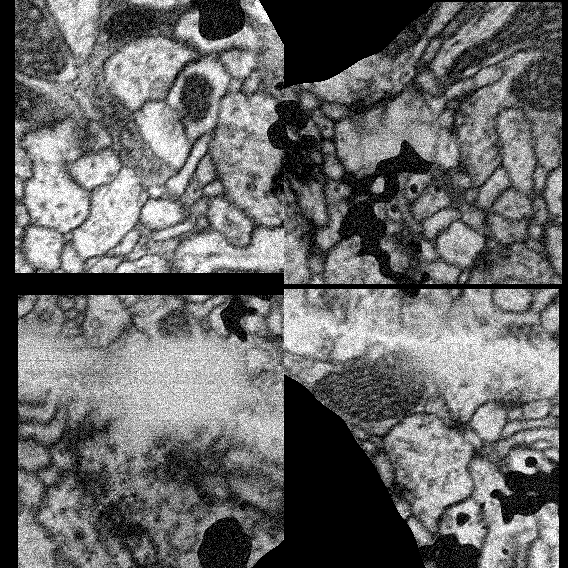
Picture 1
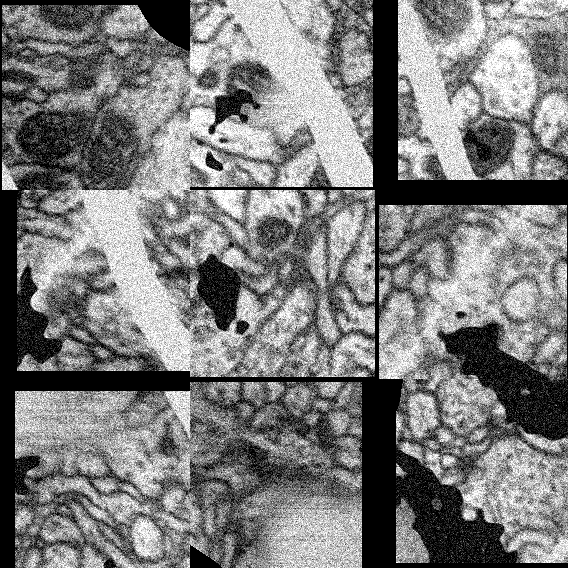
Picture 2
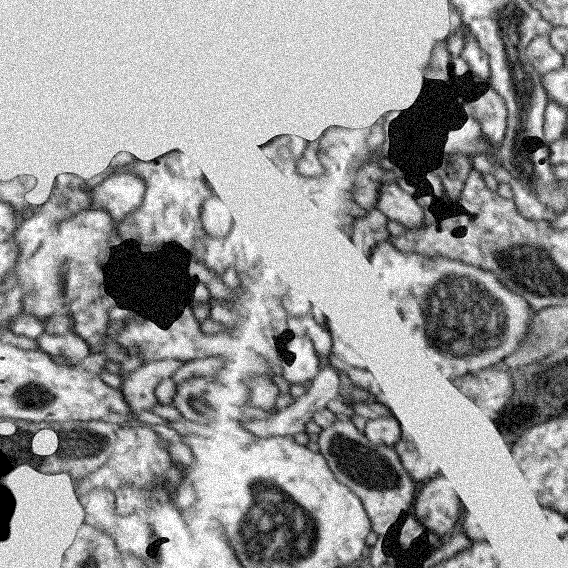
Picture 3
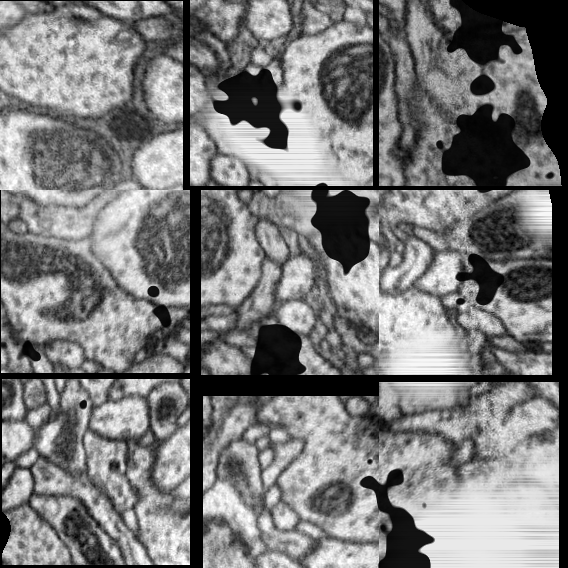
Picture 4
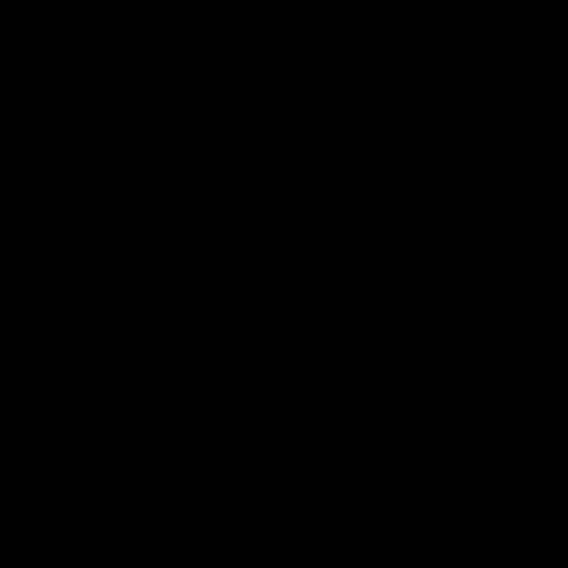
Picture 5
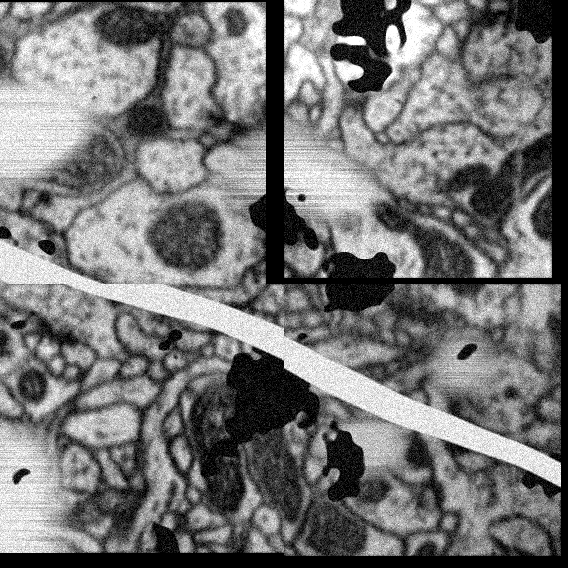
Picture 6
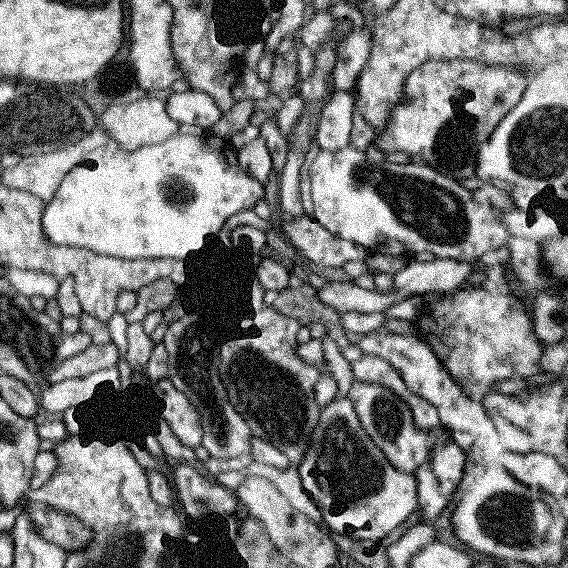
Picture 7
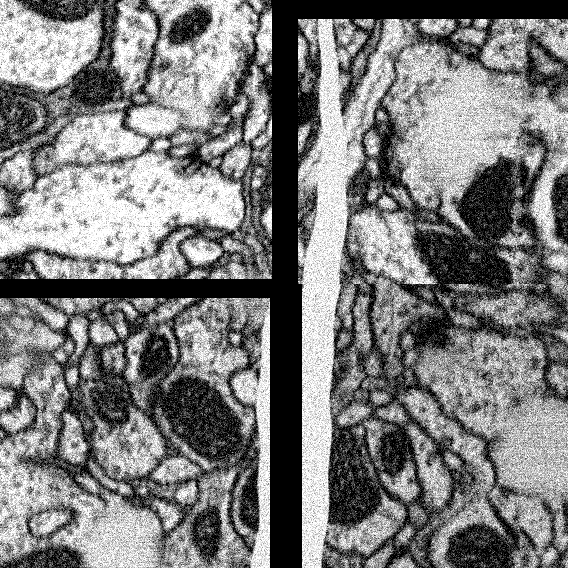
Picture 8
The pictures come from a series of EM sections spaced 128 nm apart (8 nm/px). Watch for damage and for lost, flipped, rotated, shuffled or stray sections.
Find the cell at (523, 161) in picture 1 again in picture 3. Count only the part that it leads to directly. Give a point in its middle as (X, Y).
(397, 204)

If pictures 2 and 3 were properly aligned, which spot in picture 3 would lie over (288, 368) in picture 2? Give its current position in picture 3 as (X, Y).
(117, 457)

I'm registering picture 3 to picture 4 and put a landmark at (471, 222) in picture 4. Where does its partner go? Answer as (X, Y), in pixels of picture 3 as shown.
(116, 443)

